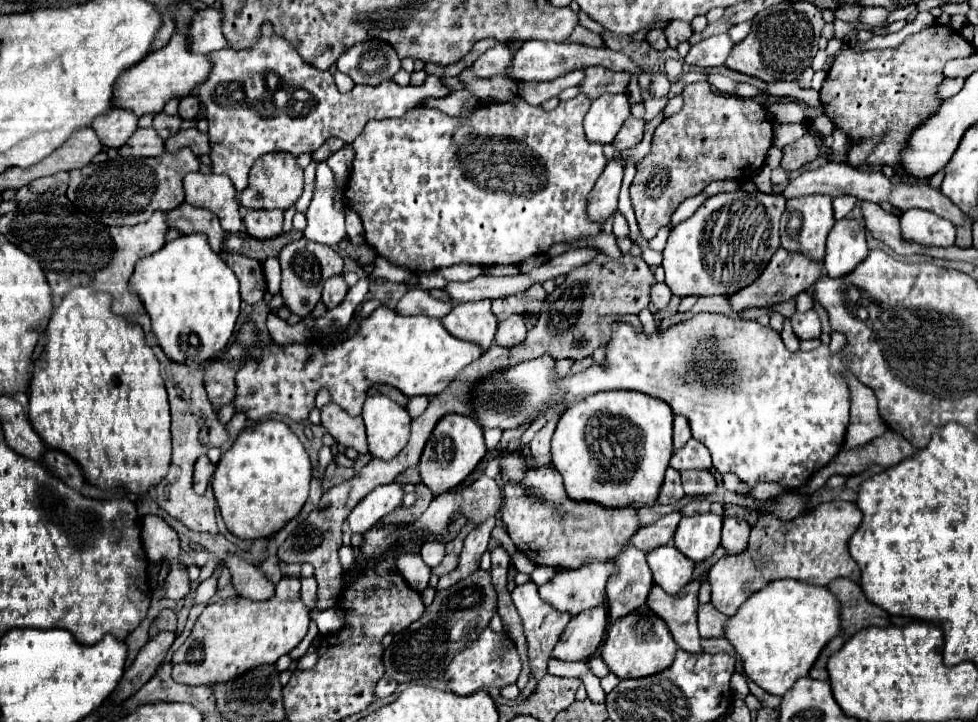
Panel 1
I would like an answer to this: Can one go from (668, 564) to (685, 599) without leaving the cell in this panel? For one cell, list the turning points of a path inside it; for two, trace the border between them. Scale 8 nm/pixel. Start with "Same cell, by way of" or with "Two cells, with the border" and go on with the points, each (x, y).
Two cells, with the border (654, 584), (660, 585), (669, 595), (674, 595), (679, 593), (692, 579)

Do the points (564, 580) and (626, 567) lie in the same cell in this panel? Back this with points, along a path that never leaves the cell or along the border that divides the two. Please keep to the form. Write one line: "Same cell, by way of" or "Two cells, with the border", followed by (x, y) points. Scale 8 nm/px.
Two cells, with the border (607, 603), (606, 584), (608, 578), (616, 571), (616, 563), (614, 562), (614, 558)

